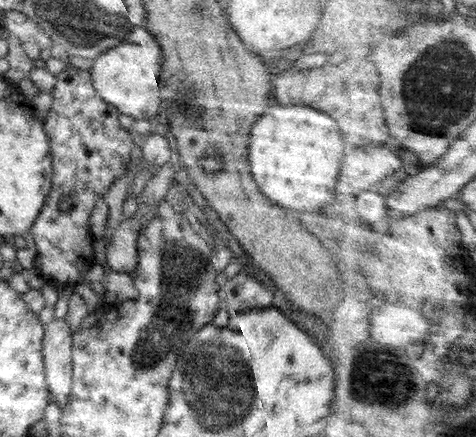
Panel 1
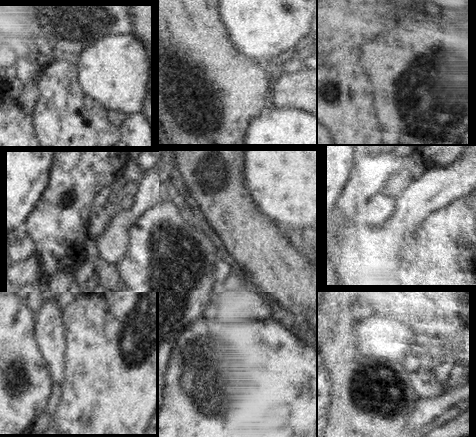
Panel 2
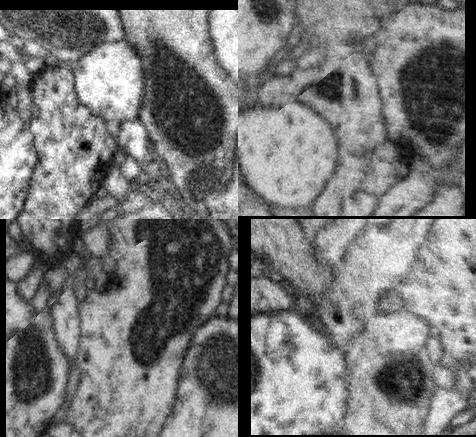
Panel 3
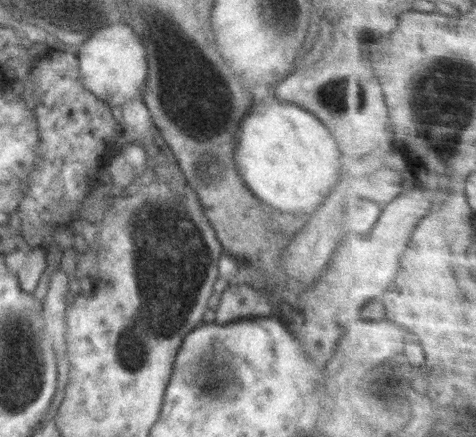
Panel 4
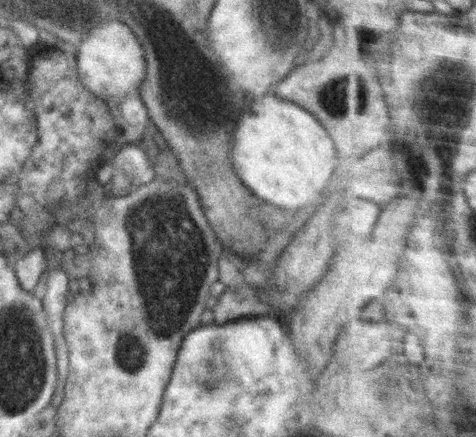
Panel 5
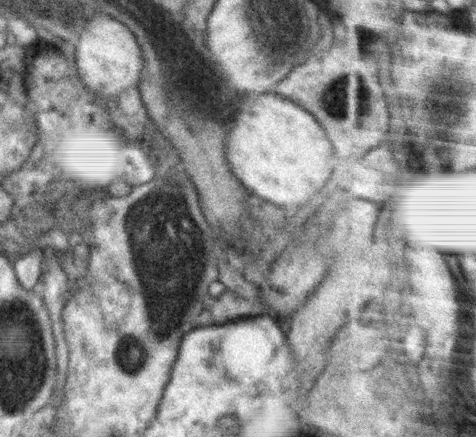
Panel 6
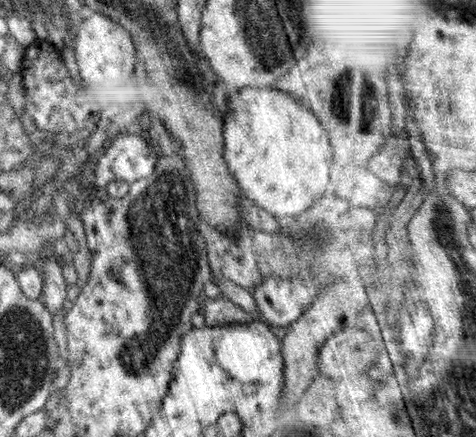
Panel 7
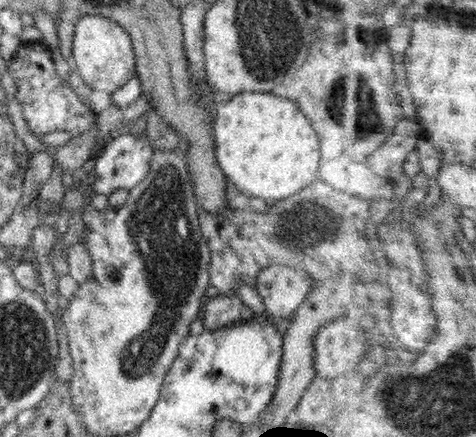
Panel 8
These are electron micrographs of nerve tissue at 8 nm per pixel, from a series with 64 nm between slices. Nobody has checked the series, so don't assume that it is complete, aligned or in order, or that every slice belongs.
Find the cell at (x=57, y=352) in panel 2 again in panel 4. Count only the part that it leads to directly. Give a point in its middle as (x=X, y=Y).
(x=54, y=307)

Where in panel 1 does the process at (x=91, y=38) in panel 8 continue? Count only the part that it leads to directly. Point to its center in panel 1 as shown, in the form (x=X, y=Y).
(x=133, y=79)

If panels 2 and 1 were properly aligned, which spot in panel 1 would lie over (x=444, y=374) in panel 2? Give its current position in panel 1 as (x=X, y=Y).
(x=447, y=359)

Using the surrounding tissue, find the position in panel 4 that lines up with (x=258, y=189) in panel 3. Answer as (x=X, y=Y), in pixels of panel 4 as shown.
(x=263, y=197)

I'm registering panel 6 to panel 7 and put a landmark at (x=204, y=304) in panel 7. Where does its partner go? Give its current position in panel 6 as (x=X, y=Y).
(x=206, y=303)

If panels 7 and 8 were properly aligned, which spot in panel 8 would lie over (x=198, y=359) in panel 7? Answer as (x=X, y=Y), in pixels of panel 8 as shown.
(x=196, y=364)

